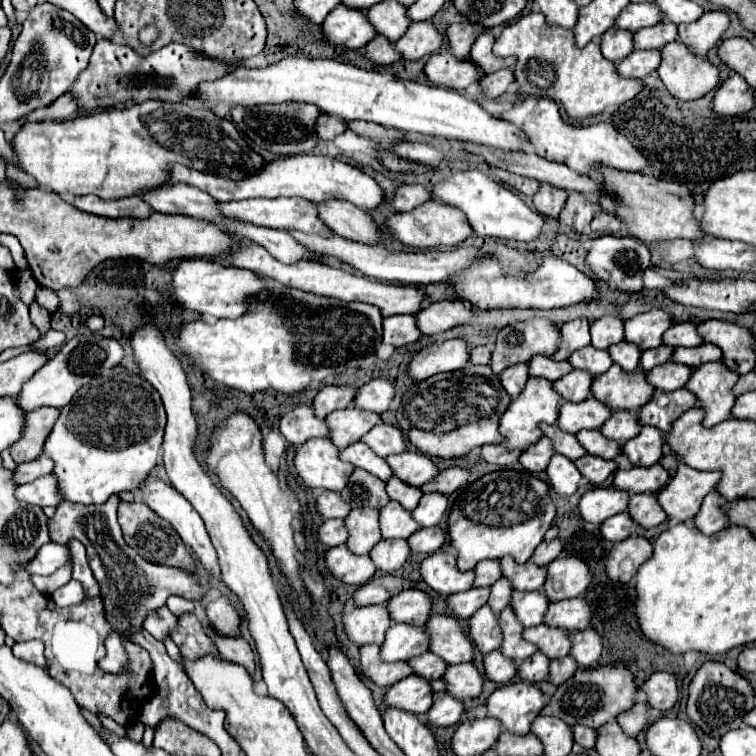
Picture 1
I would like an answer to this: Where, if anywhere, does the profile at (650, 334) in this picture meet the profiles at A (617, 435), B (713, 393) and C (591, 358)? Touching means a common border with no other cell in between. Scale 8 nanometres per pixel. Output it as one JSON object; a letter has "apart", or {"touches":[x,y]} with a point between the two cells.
{"A":"apart","B":"apart","C":"apart"}

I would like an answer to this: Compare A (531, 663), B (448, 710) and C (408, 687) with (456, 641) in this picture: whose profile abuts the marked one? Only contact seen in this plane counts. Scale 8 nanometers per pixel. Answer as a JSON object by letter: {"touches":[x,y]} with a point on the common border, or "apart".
{"A":"apart","B":"apart","C":"apart"}

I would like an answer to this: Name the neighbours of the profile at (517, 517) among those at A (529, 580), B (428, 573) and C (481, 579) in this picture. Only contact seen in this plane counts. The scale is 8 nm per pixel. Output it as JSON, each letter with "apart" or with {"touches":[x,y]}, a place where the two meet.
{"A":{"touches":[513,559]},"B":{"touches":[456,559]},"C":{"touches":[482,560]}}

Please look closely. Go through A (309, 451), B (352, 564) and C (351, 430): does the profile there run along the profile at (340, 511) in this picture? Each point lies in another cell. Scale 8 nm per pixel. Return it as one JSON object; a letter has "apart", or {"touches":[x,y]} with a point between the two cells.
{"A":{"touches":[328,490]},"B":"apart","C":"apart"}

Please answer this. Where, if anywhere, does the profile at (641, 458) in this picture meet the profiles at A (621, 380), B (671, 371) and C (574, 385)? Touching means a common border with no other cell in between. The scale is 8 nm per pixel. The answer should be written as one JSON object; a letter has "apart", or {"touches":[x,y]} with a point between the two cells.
{"A":"apart","B":"apart","C":"apart"}

